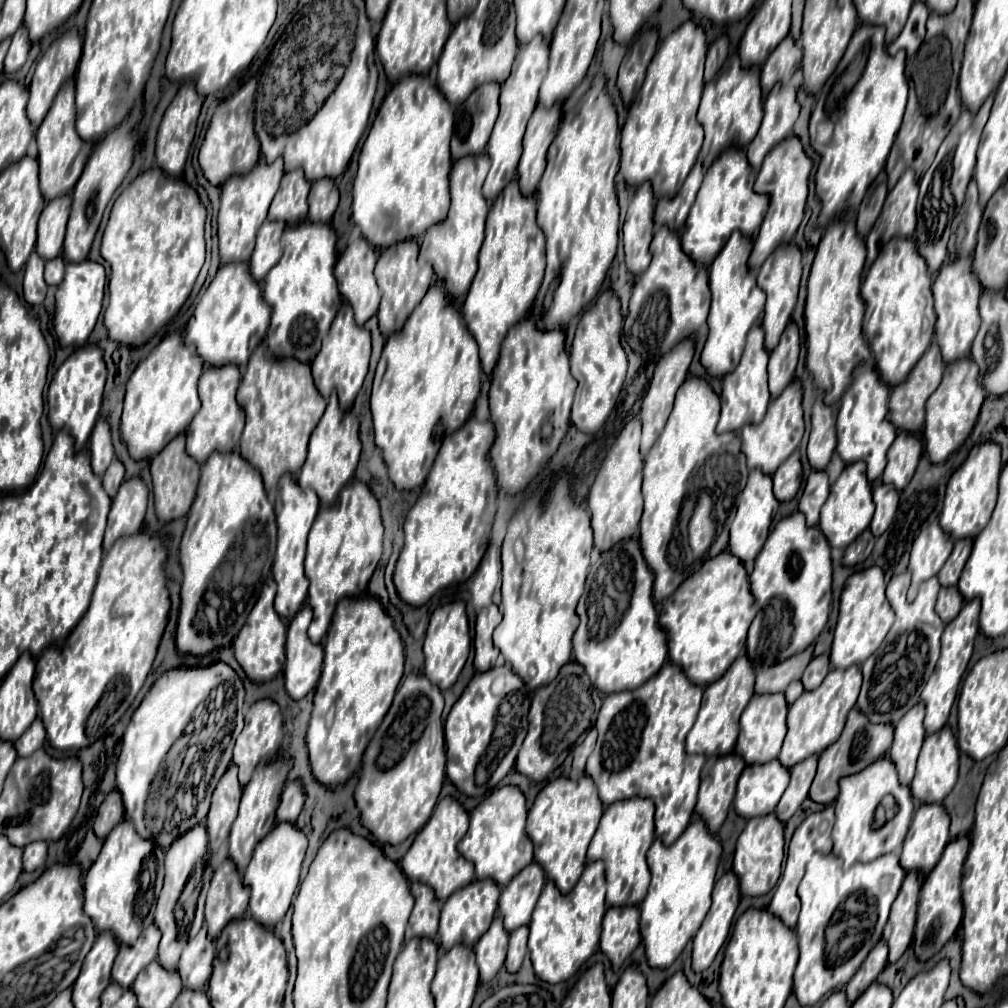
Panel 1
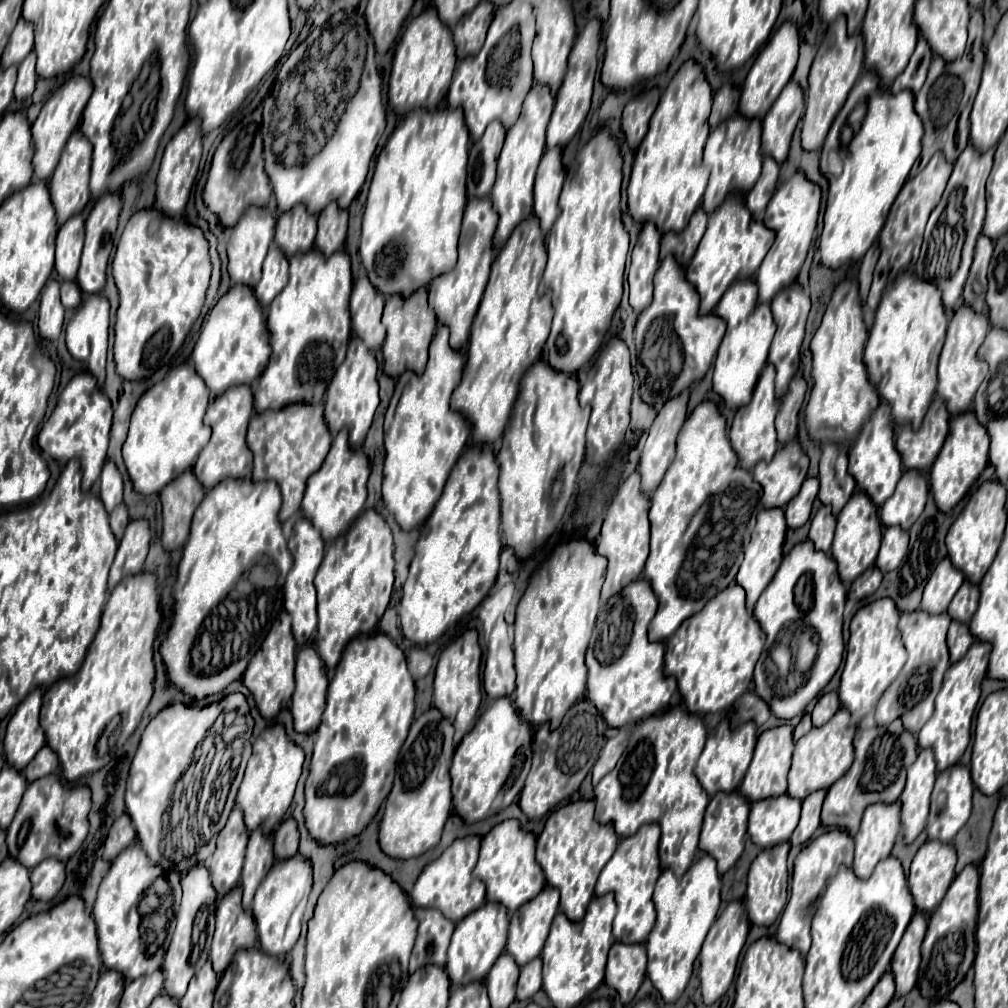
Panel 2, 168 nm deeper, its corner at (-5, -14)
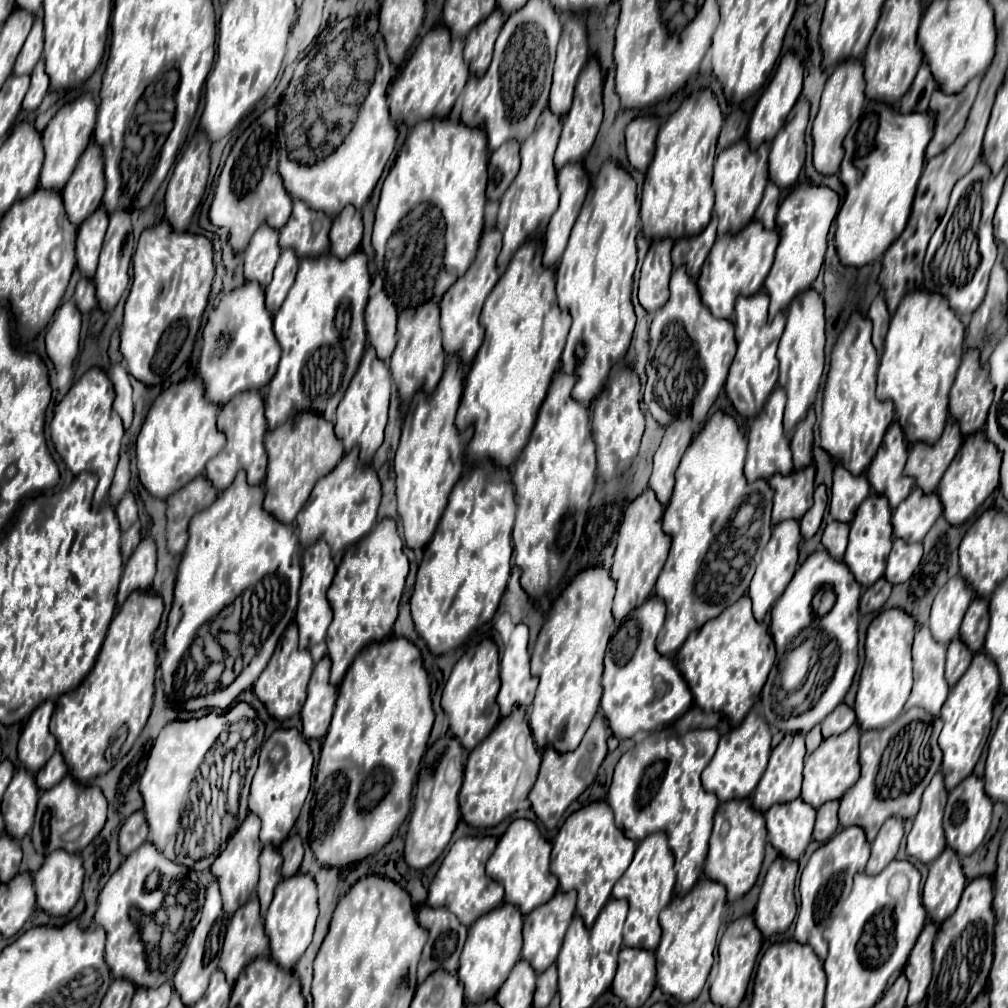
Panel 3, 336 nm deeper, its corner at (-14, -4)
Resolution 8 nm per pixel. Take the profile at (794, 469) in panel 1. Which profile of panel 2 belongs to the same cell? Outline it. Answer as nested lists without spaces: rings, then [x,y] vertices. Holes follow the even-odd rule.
[[[807,478],[803,482],[799,494],[787,504],[785,518],[787,518],[787,526],[791,530],[801,528],[809,520],[811,508],[813,508],[813,500],[817,498],[817,490],[819,490],[819,480],[817,478]]]

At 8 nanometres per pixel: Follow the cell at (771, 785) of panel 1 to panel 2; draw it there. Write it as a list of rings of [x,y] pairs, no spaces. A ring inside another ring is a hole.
[[[787,794],[753,802],[749,814],[751,840],[763,850],[789,842],[799,824],[799,810],[801,802]]]

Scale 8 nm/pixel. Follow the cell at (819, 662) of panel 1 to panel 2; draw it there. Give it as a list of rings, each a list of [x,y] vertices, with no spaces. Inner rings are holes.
[[[835,692],[823,694],[823,696],[819,698],[819,702],[815,704],[813,712],[811,712],[813,726],[823,726],[823,724],[827,724],[827,722],[835,716],[835,712],[837,712],[839,708],[841,708],[841,702],[839,702],[839,696],[837,696]]]

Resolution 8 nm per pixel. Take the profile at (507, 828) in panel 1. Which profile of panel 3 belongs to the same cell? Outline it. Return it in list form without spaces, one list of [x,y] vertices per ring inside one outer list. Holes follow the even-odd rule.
[[[516,818],[510,822],[510,826],[500,836],[494,854],[486,864],[488,876],[502,882],[504,886],[504,902],[516,904],[524,914],[528,914],[532,908],[548,902],[554,896],[554,892],[558,890],[558,880],[548,870],[550,850],[552,844],[542,838],[534,822],[524,818]]]

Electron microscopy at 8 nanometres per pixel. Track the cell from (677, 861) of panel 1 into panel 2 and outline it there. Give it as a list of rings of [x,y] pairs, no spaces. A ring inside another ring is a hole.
[[[703,854],[699,860],[695,860],[693,866],[679,880],[671,870],[663,870],[657,880],[653,894],[657,922],[649,934],[649,940],[645,942],[649,958],[647,976],[657,992],[663,996],[663,1000],[669,1004],[677,1002],[689,984],[703,940],[719,910],[719,892],[721,878],[715,870],[715,860],[709,854]]]

